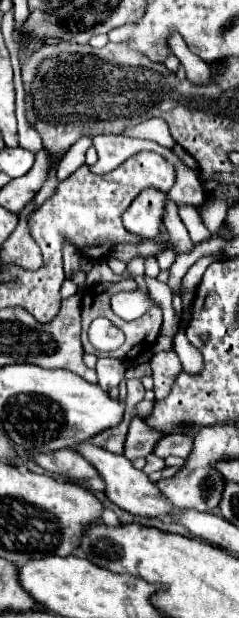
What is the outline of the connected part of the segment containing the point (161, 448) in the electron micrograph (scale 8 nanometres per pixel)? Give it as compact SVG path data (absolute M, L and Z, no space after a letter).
M167 435L156 445L154 455L162 459L168 455L178 455L182 459L188 459L192 451L192 443L194 439L190 439L190 435Z

